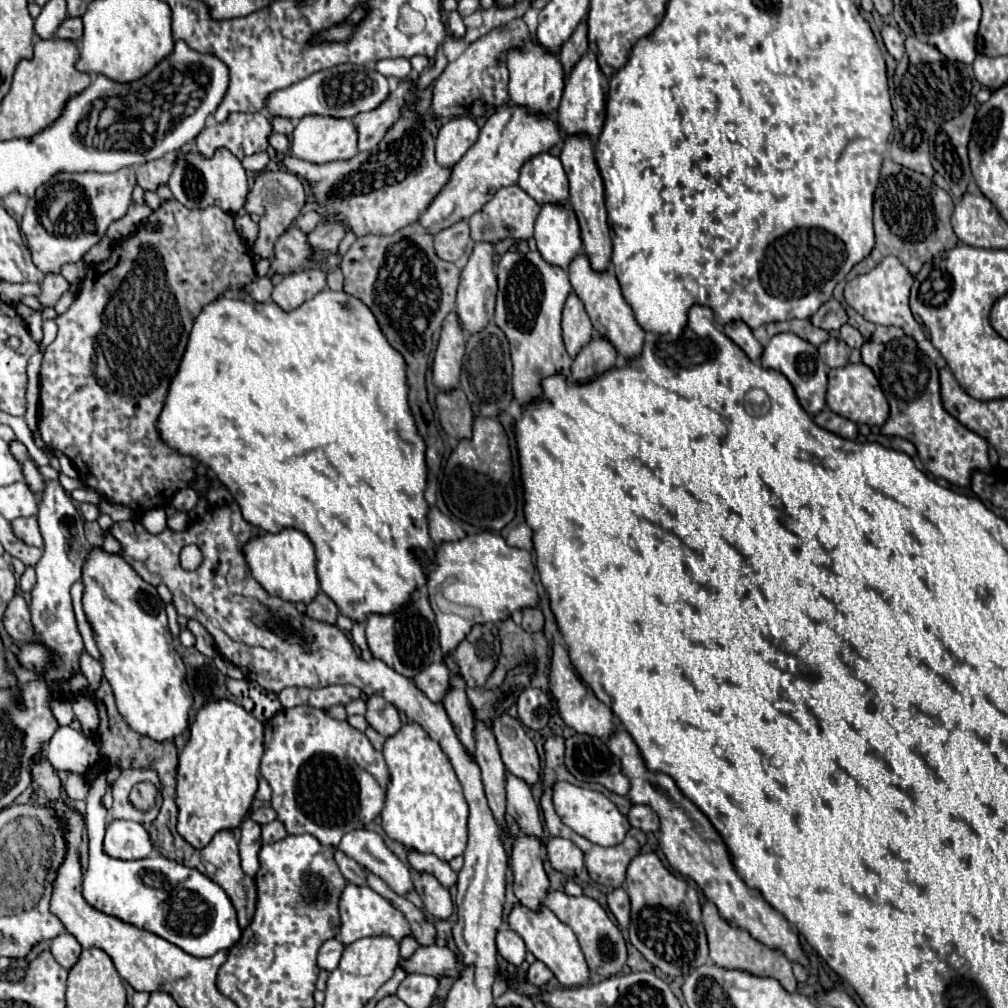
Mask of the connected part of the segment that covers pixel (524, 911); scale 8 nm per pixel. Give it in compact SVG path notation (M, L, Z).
M516 906L512 910L508 922L510 922L510 928L516 934L520 934L522 940L526 942L526 950L532 952L540 962L544 962L562 986L576 988L576 986L584 986L590 982L590 968L586 964L584 952L582 952L574 932L566 924L562 924L548 908L540 908L538 912L532 912L524 906Z

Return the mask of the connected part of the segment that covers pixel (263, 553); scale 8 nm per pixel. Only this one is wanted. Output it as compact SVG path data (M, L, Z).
M286 528L278 534L260 534L244 546L244 554L252 576L262 584L270 596L280 596L292 604L310 604L312 596L320 592L320 582L316 576L316 550L312 540L294 528Z

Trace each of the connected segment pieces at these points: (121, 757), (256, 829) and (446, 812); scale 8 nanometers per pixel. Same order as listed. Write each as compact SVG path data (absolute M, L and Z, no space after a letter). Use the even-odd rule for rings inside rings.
M102 680L98 692L94 694L98 712L100 712L100 728L98 728L98 744L100 744L100 754L102 754L102 766L108 768L112 762L118 762L122 770L126 768L136 768L136 766L152 766L162 782L162 810L158 814L158 818L152 824L150 830L150 840L152 846L168 858L168 844L172 848L172 840L168 842L168 820L176 822L176 804L174 804L174 788L176 788L176 766L178 766L178 754L176 754L176 746L174 742L154 742L138 732L134 732L132 728L128 728L128 724L124 722L124 718L120 716L116 702L114 702L114 694L110 690L110 684L106 680Z
M246 818L240 826L240 858L242 858L242 870L248 876L256 876L256 872L260 870L260 848L262 848L262 840L260 840L260 824L256 824L252 818Z
M408 722L386 740L384 758L390 770L386 808L382 810L384 832L404 848L434 854L444 862L462 856L468 838L468 804L440 746L416 722Z

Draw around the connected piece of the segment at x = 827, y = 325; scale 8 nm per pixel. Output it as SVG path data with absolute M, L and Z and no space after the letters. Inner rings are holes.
M832 298L832 300L828 300L828 302L810 318L810 322L812 322L812 326L816 326L816 328L824 328L824 330L832 332L832 330L840 330L840 326L848 322L848 314L846 314L846 310L842 308L842 304Z

